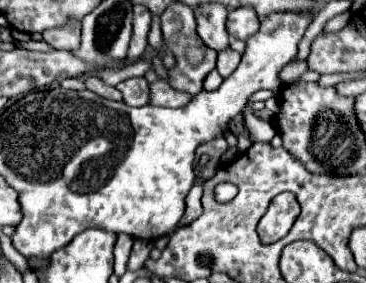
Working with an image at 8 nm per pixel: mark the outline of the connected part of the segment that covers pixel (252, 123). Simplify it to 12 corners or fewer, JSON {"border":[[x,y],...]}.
{"border":[[243,110],[245,126],[252,143],[270,142],[274,126]]}

